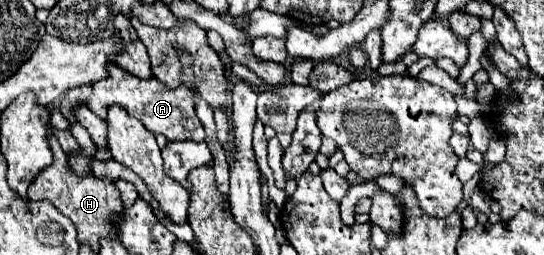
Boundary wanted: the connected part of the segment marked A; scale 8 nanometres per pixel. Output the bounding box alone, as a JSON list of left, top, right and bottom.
[87,65,205,141]

